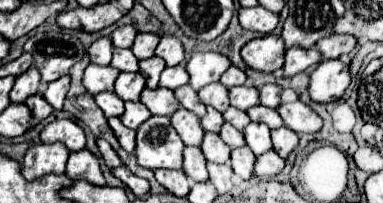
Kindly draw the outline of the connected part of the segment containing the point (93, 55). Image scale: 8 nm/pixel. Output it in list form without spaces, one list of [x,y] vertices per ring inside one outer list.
[[[100,38],[96,40],[90,48],[88,48],[88,58],[92,64],[98,64],[98,66],[106,66],[110,64],[112,60],[112,42],[110,38]]]

